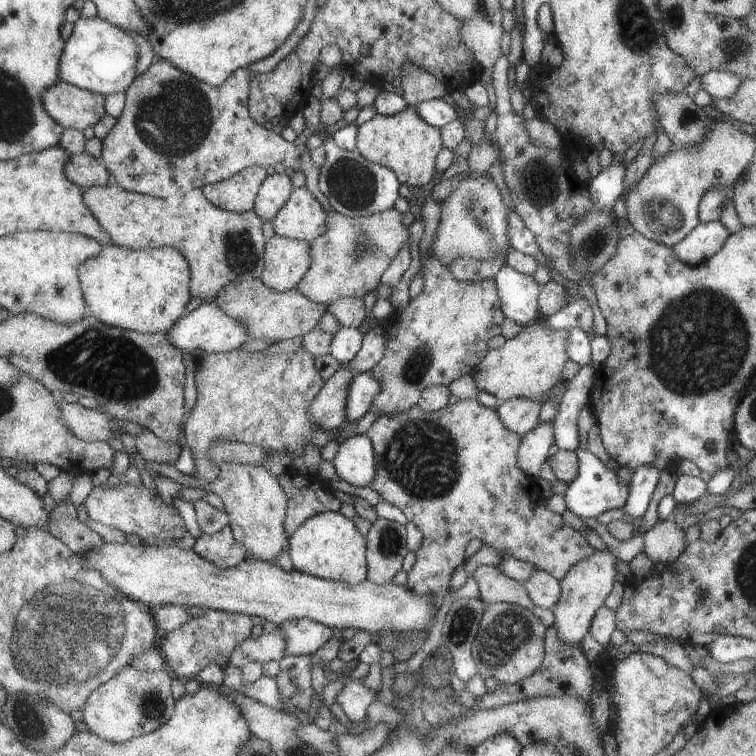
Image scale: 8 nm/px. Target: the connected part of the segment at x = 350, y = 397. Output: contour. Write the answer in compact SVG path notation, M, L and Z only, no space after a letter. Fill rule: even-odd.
M370 371L356 374L347 394L345 423L361 419L371 410L373 398L380 394L381 384Z

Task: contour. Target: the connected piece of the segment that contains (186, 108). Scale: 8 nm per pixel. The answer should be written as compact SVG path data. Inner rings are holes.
M157 59L154 61L148 70L138 75L134 80L134 84L130 86L125 92L125 107L120 118L117 118L117 123L109 130L109 133L102 139L103 149L100 160L108 169L113 177L113 181L129 191L135 193L144 193L155 197L167 199L169 196L184 196L194 189L205 188L209 184L214 184L224 179L229 179L233 174L241 171L243 168L252 165L262 165L263 167L274 166L275 164L284 164L295 171L302 171L300 168L300 154L301 147L297 147L294 143L284 140L279 134L274 133L270 129L265 129L259 125L249 112L249 88L253 80L253 73L249 71L248 67L237 68L236 71L230 73L228 79L225 80L219 87L214 87L198 80L198 77L185 73L182 69L174 66L170 61L164 59Z

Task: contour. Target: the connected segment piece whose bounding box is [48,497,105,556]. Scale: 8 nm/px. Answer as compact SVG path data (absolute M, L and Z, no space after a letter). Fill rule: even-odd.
M69 497L63 498L52 511L53 522L48 532L63 540L74 554L85 555L97 551L105 543L96 533L77 517L76 506Z

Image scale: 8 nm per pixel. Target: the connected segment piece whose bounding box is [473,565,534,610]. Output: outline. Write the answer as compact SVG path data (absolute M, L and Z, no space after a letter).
M481 565L473 574L479 586L481 599L487 604L510 603L533 609L527 588L517 580L506 576L500 569Z

